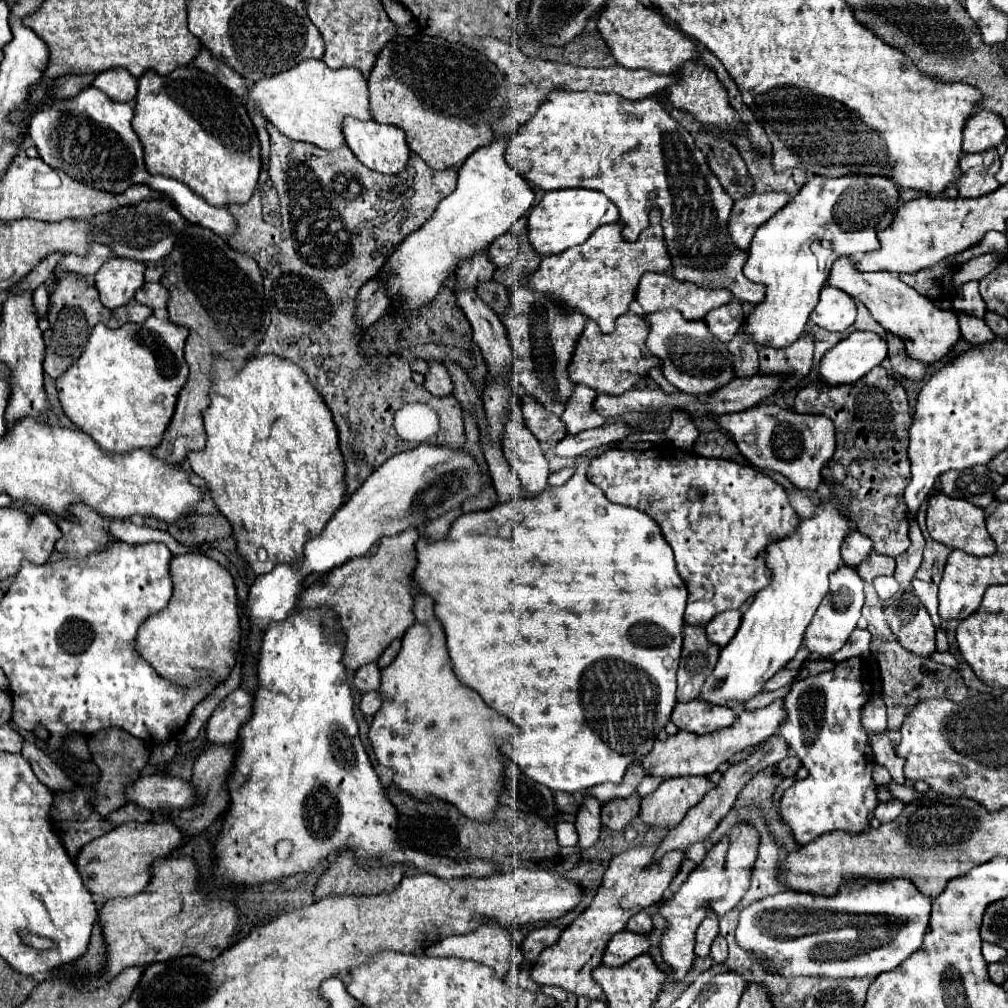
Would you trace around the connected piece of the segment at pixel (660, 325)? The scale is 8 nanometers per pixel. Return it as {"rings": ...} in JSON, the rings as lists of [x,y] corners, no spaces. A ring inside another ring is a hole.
{"rings":[[[666,309],[664,313],[650,313],[644,319],[650,327],[646,345],[656,357],[664,361],[662,373],[674,387],[684,393],[712,393],[734,379],[732,355],[728,353],[726,343],[716,341],[704,321],[688,321],[680,317],[676,309]]]}

